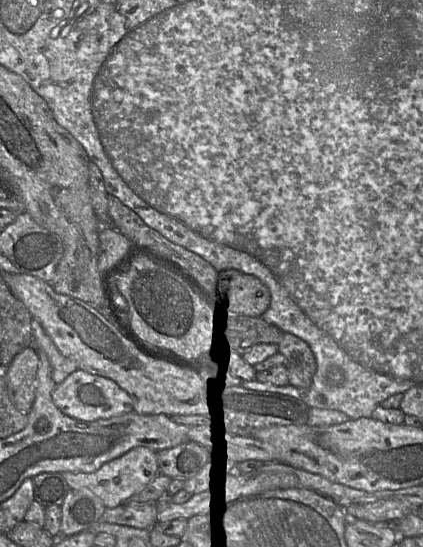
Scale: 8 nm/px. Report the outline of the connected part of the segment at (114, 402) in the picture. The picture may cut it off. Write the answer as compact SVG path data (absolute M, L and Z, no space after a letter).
M80 369L70 374L61 384L56 385L52 400L65 415L85 422L109 419L133 412L131 397L115 381Z

